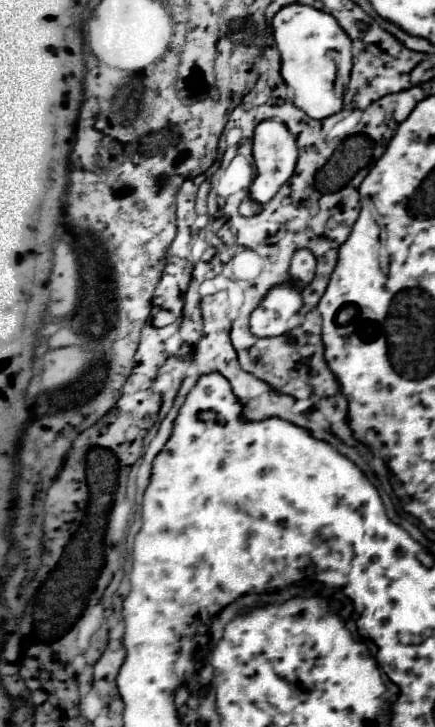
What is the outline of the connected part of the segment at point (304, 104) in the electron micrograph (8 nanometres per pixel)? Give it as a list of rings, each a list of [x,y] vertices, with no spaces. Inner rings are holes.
[[[287,5],[283,7],[275,19],[273,19],[273,31],[275,31],[275,45],[281,53],[281,77],[287,85],[295,91],[295,105],[303,109],[311,119],[325,119],[329,115],[335,115],[343,107],[343,91],[349,83],[351,75],[351,39],[341,29],[337,19],[325,11],[319,11],[309,5]]]

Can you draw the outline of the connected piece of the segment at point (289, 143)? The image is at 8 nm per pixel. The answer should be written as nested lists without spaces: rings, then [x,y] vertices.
[[[267,119],[267,121],[257,125],[255,137],[253,137],[253,161],[255,161],[257,177],[250,187],[250,197],[261,204],[265,204],[277,193],[277,189],[283,183],[289,181],[289,177],[295,171],[295,163],[297,163],[295,139],[283,123]]]

